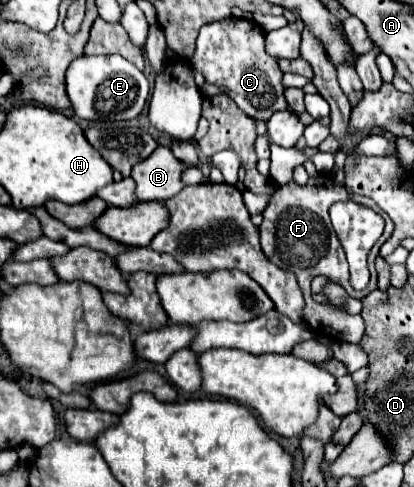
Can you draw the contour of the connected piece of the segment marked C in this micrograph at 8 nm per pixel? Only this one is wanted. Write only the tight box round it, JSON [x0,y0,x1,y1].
[190,16,288,122]

